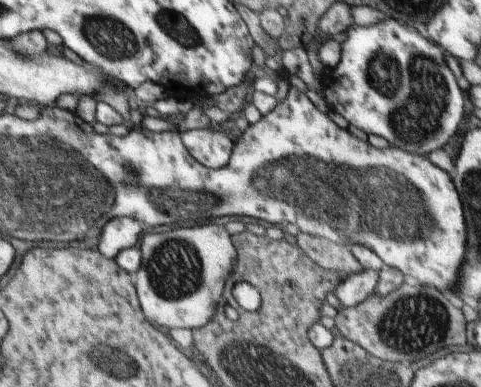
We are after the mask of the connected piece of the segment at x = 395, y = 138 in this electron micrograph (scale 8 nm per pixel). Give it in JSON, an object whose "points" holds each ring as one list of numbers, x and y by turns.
{"points":[[387,16,383,18,381,22,377,22,377,24,373,24,372,26,350,25,345,32,347,33,347,38,340,44,341,50,338,66,331,70,326,70,321,79,322,94,330,111,345,125,356,126,359,130,367,133,367,135,373,134,373,136,380,136,387,140,390,147,401,148,404,152,427,157,431,154,431,150,437,151,438,149,443,149,443,146,449,142,449,138,457,132,457,128,459,128,459,124,461,124,461,120,463,120,463,108,465,108,463,92,461,92,461,88,457,86,457,80,455,80,453,72,449,70,449,66,447,66,447,62,445,62,443,50,427,38,427,35,422,29,421,32,419,32,419,28,415,30,415,27,400,24,397,20]]}

